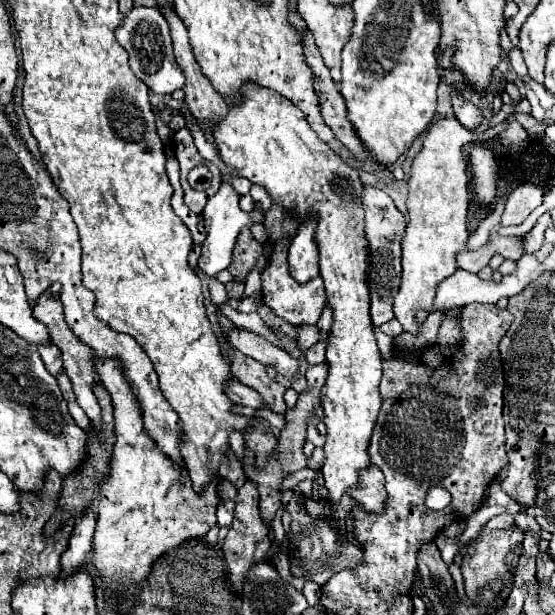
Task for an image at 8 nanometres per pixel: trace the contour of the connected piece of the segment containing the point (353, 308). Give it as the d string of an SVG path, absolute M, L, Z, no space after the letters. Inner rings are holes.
M245 82L245 86L239 92L237 102L227 104L227 114L219 118L213 124L211 136L213 144L221 154L221 160L237 168L237 172L245 178L249 178L253 184L261 184L269 190L273 202L281 204L287 210L297 212L299 220L303 220L309 212L315 212L319 218L319 226L315 232L315 240L319 244L319 268L321 278L325 282L327 302L333 308L333 326L331 326L331 340L327 346L327 364L329 364L329 376L327 384L321 390L323 400L323 412L325 412L325 424L327 424L327 444L323 448L325 452L325 464L321 468L325 486L329 490L329 502L339 504L339 500L347 494L347 490L359 486L359 472L367 470L371 466L369 458L369 440L373 434L373 428L377 424L377 416L381 410L381 392L379 392L379 380L381 380L381 350L377 346L377 338L373 334L373 324L369 318L369 290L367 290L367 240L363 234L363 208L361 208L361 180L357 172L343 162L307 124L301 110L287 100L285 96L279 96L275 90L263 88L253 82Z

